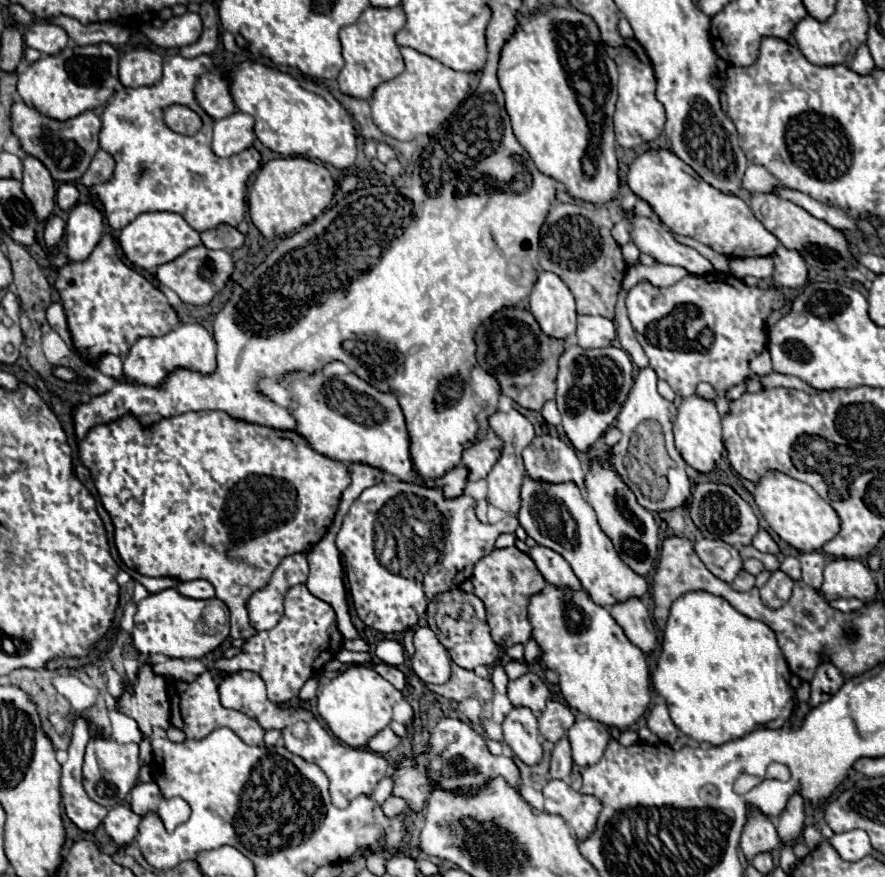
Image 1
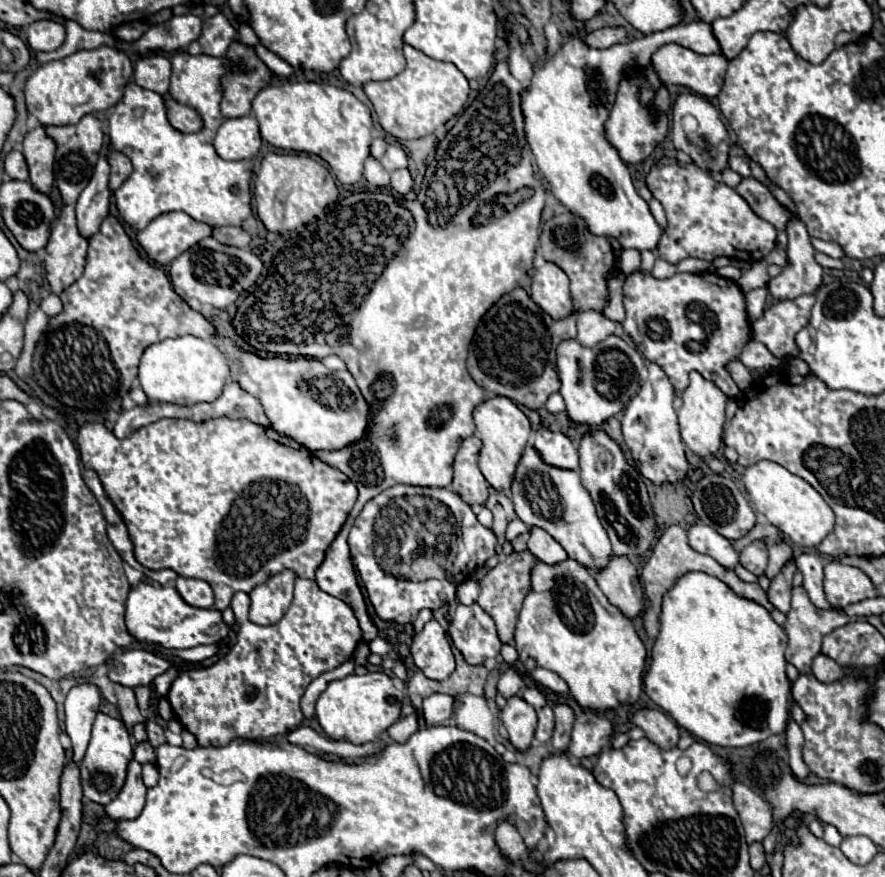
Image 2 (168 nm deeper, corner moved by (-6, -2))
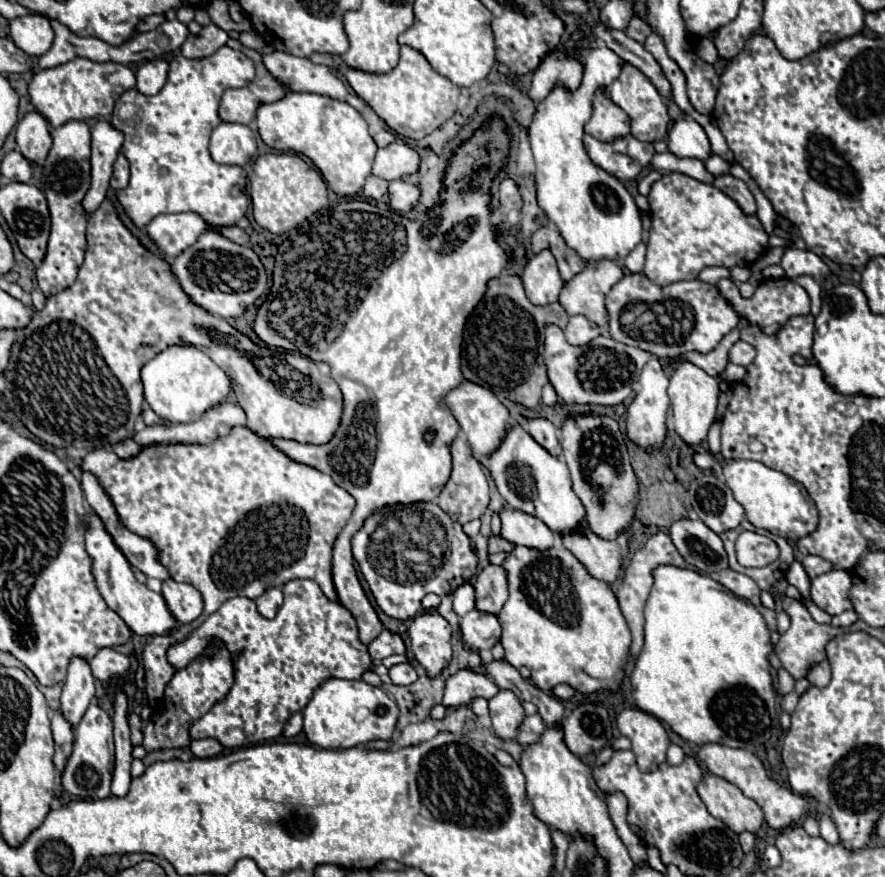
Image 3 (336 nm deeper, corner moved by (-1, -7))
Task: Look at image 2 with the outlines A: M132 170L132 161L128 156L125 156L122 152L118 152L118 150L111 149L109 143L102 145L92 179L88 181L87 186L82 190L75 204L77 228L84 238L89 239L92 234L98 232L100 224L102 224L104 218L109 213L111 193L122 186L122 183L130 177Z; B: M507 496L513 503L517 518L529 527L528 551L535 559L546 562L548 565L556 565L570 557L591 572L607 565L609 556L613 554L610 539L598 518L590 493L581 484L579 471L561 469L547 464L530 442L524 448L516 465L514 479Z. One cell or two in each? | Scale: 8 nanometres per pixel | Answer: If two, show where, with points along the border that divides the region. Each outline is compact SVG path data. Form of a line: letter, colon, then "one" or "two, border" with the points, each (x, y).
A: two, border (111, 149), (107, 159), (110, 167), (108, 186), (111, 192)
B: two, border (529, 527), (536, 525), (543, 528), (569, 556)

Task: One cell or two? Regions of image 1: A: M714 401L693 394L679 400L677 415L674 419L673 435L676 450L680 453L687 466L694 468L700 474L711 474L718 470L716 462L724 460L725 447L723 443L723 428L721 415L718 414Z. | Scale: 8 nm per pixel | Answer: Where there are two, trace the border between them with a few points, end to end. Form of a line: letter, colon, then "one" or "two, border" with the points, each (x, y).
A: one

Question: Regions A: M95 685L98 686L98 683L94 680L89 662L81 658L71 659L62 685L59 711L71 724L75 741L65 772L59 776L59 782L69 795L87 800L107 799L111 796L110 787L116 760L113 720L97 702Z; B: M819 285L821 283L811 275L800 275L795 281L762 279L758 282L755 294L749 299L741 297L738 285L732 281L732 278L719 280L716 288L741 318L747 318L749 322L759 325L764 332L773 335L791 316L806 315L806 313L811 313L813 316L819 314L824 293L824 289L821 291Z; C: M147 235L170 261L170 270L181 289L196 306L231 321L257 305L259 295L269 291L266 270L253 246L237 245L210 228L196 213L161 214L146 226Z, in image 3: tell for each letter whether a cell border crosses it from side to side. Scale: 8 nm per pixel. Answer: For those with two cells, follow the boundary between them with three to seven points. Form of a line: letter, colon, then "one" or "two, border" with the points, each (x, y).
A: two, border (96, 701), (94, 700), (86, 708), (74, 730)
B: two, border (794, 281), (808, 294), (810, 312)
C: two, border (210, 228), (206, 229), (193, 244), (170, 259)

